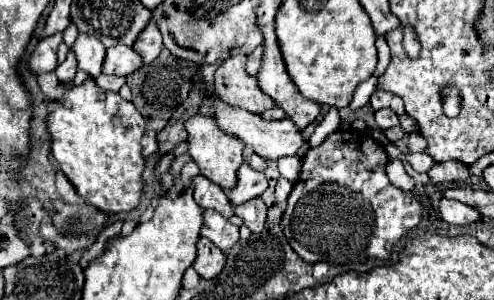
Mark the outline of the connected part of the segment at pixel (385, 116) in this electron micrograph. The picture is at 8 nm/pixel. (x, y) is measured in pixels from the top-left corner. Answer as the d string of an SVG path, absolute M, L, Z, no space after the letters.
M380 109L380 111L376 111L376 123L378 123L378 127L384 131L384 129L388 129L388 127L398 125L398 117L396 117L396 113L390 111L390 109Z

